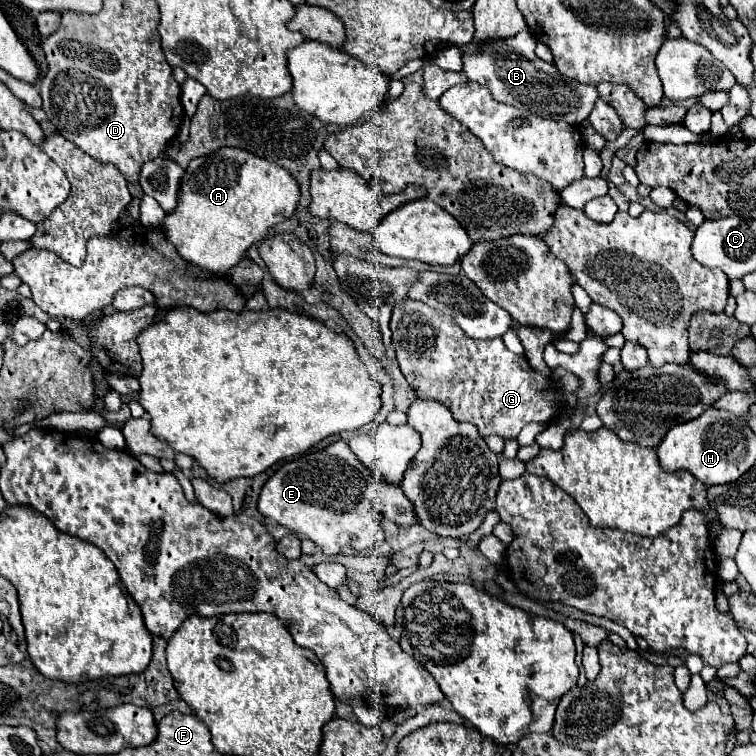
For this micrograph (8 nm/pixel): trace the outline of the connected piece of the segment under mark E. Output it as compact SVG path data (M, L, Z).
M344 441L282 465L264 483L258 497L258 511L296 535L312 539L326 555L336 555L344 545L350 545L354 551L374 547L384 539L384 521L404 527L418 523L402 489L378 479L378 475L370 475Z

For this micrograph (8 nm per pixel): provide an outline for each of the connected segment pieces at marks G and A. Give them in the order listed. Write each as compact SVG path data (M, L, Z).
M404 299L394 307L390 329L392 329L392 347L396 351L396 359L400 363L404 377L416 391L416 395L420 399L434 399L446 403L454 419L472 423L478 429L480 437L500 435L504 439L514 439L526 423L532 421L550 423L562 409L560 387L552 383L548 377L534 371L526 357L506 351L502 339L480 341L466 337L466 333L460 329L460 325L454 319L448 319L448 315L442 315L430 309L428 305L410 299Z
M220 147L218 151L196 157L188 165L188 173L182 179L182 191L180 191L180 203L174 209L174 213L168 213L162 221L162 229L166 231L168 239L176 245L178 253L208 271L226 275L234 265L240 263L244 253L252 243L258 243L266 237L266 231L282 223L284 219L290 219L298 207L300 201L300 189L298 181L290 175L288 169L278 167L276 163L262 159L254 155L252 151L240 149L240 147Z

